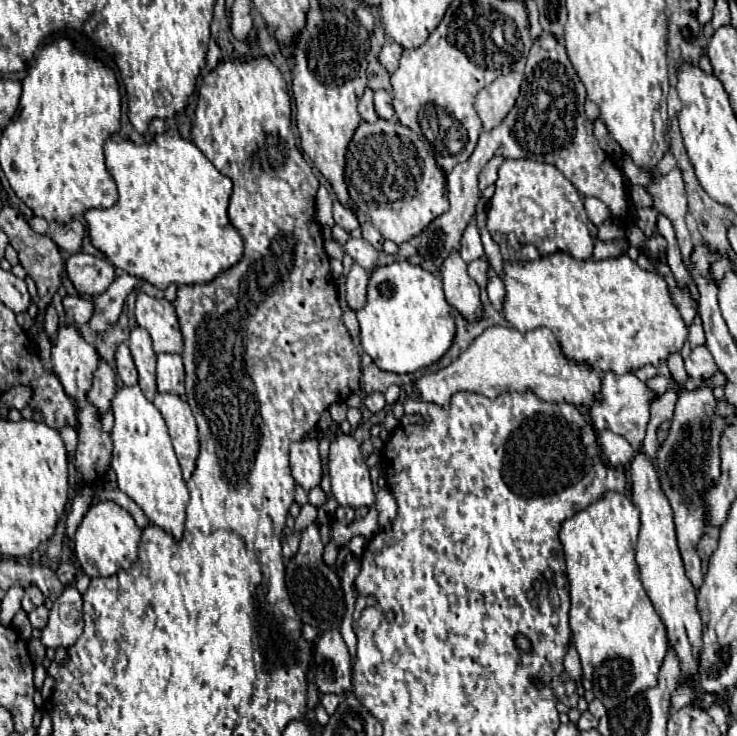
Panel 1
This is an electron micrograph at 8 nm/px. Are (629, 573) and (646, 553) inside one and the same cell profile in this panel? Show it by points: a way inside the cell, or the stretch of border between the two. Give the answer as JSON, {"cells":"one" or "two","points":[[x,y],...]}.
{"cells":"two","points":[[628,492],[635,508],[637,508],[640,514],[640,532],[635,556],[639,567],[640,579],[667,629],[668,641],[670,642]]}

